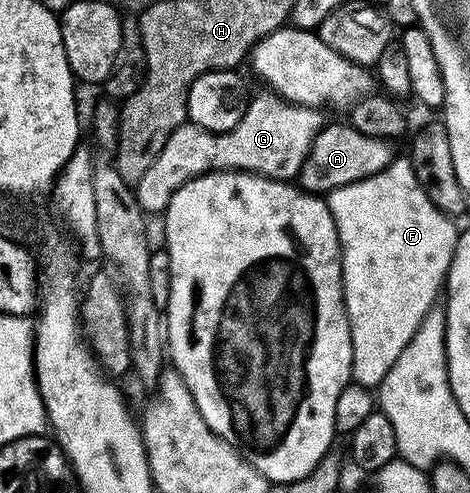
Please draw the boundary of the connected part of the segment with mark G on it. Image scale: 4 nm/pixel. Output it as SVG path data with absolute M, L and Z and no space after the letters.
M272 90L261 91L265 92L259 93L258 96L256 93L250 99L239 126L235 126L231 130L212 132L186 122L173 131L171 138L167 138L167 142L163 142L163 150L159 150L155 162L151 162L151 167L143 173L143 178L139 178L139 182L135 185L137 205L142 212L146 214L164 213L171 198L183 185L195 178L207 175L208 172L253 172L257 176L266 176L268 180L286 182L296 181L300 177L303 162L309 157L311 142L323 126L322 113L316 108L308 108L302 104L290 104Z

